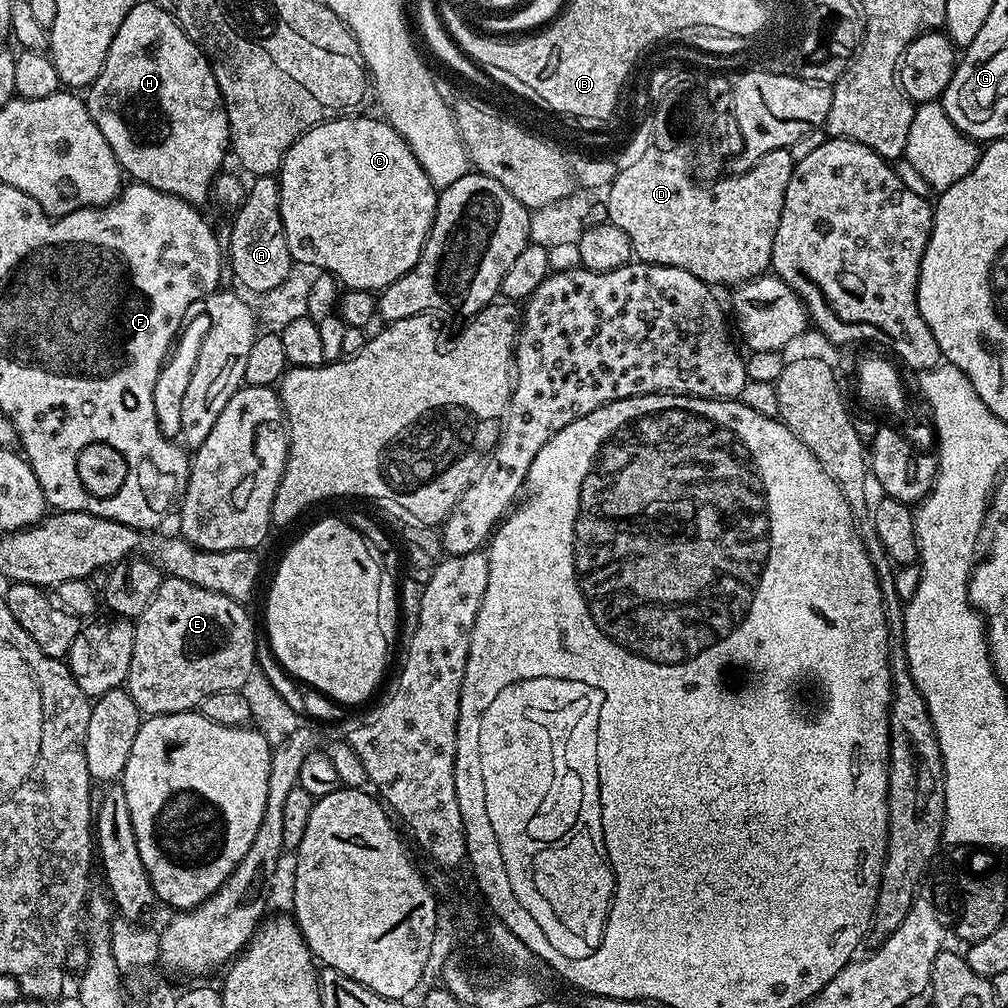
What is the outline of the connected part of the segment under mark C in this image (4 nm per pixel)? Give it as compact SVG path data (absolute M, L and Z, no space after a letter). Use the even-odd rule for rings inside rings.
M353 114L341 116L338 120L331 120L325 124L319 124L311 128L306 134L302 134L290 146L290 150L285 154L283 162L280 164L278 179L280 182L280 213L282 214L282 230L286 230L286 246L290 250L293 261L297 265L313 264L320 268L327 275L335 278L345 289L357 288L358 290L383 290L388 288L398 278L402 278L418 262L418 258L424 249L424 243L428 237L428 231L432 228L432 223L436 217L436 198L438 190L430 182L426 170L414 158L410 146L388 124L387 119L371 120L364 114Z

